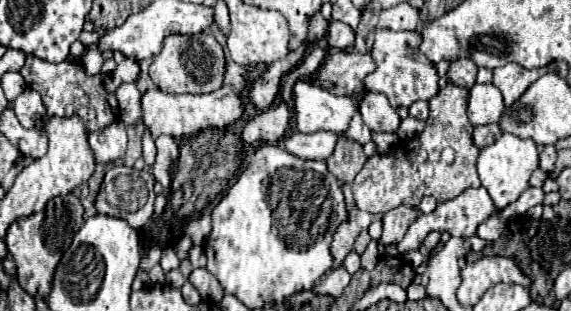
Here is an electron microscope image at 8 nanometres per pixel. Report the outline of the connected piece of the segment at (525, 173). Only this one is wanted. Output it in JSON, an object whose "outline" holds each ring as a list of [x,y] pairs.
{"outline":[[[502,133],[502,137],[482,149],[480,159],[478,159],[478,173],[482,185],[488,189],[496,209],[504,209],[508,203],[516,201],[522,191],[528,189],[528,179],[532,171],[538,169],[538,147],[530,139],[520,139],[512,133]]]}

